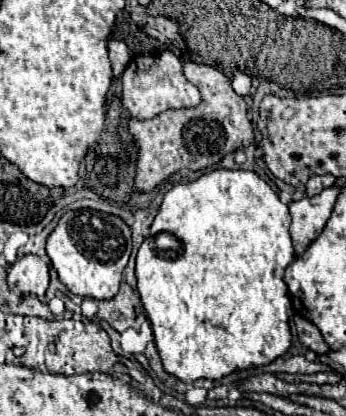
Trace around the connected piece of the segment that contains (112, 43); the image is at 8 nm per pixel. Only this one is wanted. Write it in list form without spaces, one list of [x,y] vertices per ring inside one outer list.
[[[110,38],[110,40],[108,40],[108,56],[110,56],[110,60],[112,60],[114,76],[118,78],[118,76],[124,72],[126,64],[130,62],[130,52],[128,52],[128,48],[126,48],[126,44],[124,44],[122,40]]]

